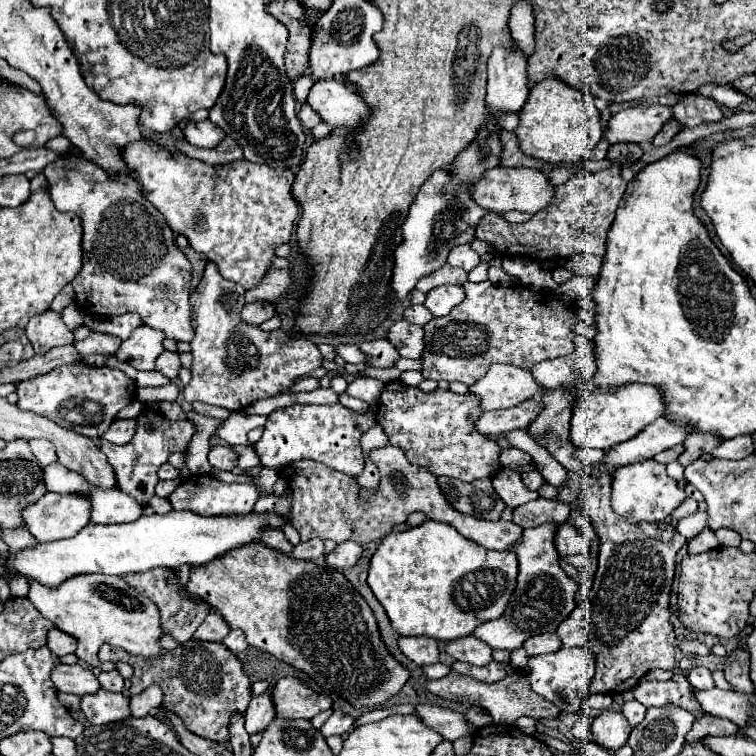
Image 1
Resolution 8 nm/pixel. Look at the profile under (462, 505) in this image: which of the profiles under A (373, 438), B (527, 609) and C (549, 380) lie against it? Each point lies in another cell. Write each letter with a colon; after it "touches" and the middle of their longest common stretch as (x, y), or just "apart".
A: apart
B: apart
C: apart

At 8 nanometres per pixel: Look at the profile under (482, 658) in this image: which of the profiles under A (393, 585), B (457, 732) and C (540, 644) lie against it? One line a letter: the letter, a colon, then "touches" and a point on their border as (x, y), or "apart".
A: touches (460, 637)
B: apart
C: apart

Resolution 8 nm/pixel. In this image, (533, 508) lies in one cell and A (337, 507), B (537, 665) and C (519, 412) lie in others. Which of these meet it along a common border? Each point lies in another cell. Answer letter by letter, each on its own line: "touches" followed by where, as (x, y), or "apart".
A: touches (517, 524)
B: apart
C: apart

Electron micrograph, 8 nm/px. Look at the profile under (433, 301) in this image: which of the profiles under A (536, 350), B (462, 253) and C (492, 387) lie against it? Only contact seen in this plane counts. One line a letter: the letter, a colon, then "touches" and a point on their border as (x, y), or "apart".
A: touches (449, 312)
B: apart
C: apart

